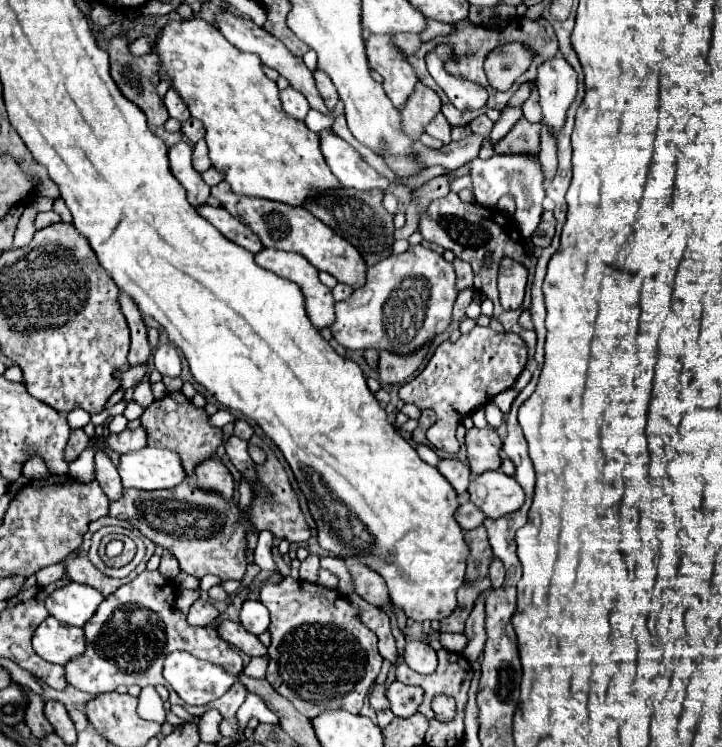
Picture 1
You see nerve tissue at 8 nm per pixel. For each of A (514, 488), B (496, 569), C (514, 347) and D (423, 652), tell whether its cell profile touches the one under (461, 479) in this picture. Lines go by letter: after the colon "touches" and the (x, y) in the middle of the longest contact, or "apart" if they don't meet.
A: touches (468, 484)
B: apart
C: apart
D: apart

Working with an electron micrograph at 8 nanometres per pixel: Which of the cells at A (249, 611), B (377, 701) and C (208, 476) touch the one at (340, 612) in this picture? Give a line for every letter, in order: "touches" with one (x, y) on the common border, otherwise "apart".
A: touches (269, 613)
B: touches (370, 689)
C: apart

